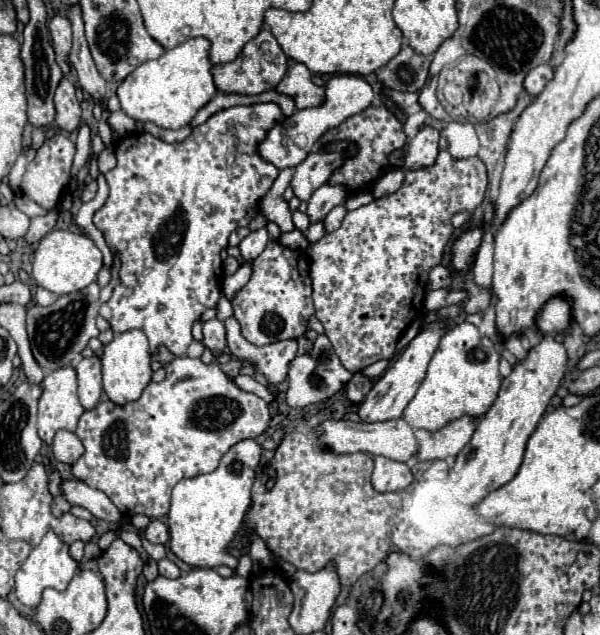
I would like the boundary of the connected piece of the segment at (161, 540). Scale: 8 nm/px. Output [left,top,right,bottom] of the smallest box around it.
[144,520,168,544]

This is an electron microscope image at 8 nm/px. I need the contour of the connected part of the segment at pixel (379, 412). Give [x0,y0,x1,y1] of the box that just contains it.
[358,322,444,422]

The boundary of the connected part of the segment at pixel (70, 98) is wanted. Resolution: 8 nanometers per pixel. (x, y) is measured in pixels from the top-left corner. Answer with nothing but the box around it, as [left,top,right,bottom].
[54,80,82,132]

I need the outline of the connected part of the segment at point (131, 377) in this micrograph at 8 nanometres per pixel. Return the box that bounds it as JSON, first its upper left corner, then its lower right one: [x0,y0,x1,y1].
[102,330,152,406]

